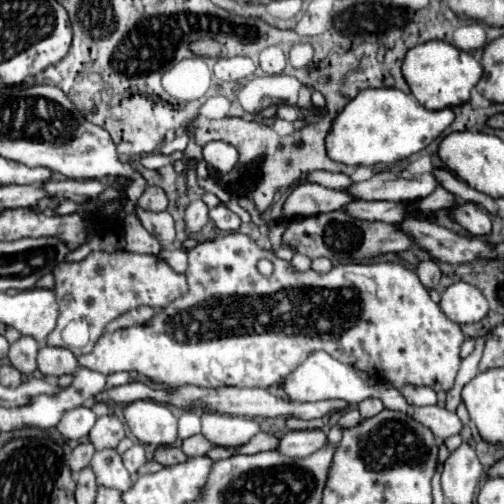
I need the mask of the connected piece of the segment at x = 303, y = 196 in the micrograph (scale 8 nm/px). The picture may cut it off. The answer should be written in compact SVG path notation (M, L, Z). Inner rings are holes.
M304 182L292 188L284 202L284 220L294 220L294 218L306 218L306 216L316 216L320 212L332 212L340 210L342 206L356 202L356 198L348 192L342 190L330 190L320 184Z

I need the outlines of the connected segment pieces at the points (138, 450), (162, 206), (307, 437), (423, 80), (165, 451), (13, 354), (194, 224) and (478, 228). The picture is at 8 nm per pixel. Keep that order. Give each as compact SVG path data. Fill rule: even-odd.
M134 444L130 450L126 450L122 454L122 462L124 462L126 470L130 474L134 474L140 468L140 464L146 462L146 450L144 450L144 446L142 444Z
M148 186L138 200L138 208L150 210L150 212L164 212L168 208L166 192L158 186Z
M298 430L288 432L278 440L278 452L292 458L304 458L312 452L324 448L326 444L326 432L322 430Z
M430 40L406 52L402 62L402 74L408 82L414 98L428 110L442 110L450 106L460 106L470 100L470 90L482 78L482 66L470 52L464 52L450 42Z
M158 448L158 450L152 450L150 452L150 458L154 458L154 460L158 460L158 462L162 462L162 464L168 464L168 466L172 466L172 464L180 464L180 462L186 462L188 460L188 456L180 450L180 448Z
M20 336L8 352L10 364L20 370L22 374L32 374L36 370L36 354L38 354L38 344L30 336Z
M196 198L186 208L186 214L184 214L184 232L186 234L200 232L204 224L208 224L208 206L200 198Z
M458 202L456 206L458 208L454 210L452 220L462 224L472 236L486 236L486 234L490 234L492 218L490 218L490 214L484 208L476 206L472 202Z

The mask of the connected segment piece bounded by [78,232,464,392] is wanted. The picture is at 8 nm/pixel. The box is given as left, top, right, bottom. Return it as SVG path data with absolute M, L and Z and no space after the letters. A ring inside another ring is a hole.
M230 232L230 234L224 234L224 236L218 236L214 240L206 240L206 242L200 242L196 248L192 248L188 252L188 270L186 270L186 280L188 280L188 292L180 298L176 298L172 304L168 304L166 308L162 308L148 324L142 324L142 326L132 326L132 328L124 328L124 330L116 330L116 332L104 332L100 336L100 340L96 342L94 350L80 356L78 358L78 364L82 368L90 368L90 370L96 370L96 372L102 372L104 376L110 376L114 372L130 372L130 370L136 370L138 374L158 382L158 384L164 384L168 388L176 388L176 386L184 386L184 384L194 384L194 386L204 386L204 388L220 388L220 386L238 386L238 388L246 388L246 386L258 386L258 388L268 388L272 384L280 384L280 380L292 372L292 368L296 368L298 364L302 364L310 352L316 352L316 350L326 350L332 358L344 362L344 364L350 364L358 370L364 370L368 372L370 376L382 380L382 382L388 382L396 388L402 388L406 384L412 384L412 386L428 386L432 390L444 390L448 392L452 386L454 386L454 378L458 374L458 368L460 368L460 346L464 342L464 334L462 334L462 328L460 324L456 322L450 322L444 312L438 308L436 302L432 302L432 298L428 296L428 290L424 288L424 284L420 282L420 278L416 276L414 270L402 266L402 264L396 264L396 262L376 262L376 264L370 264L368 266L370 272L366 272L364 264L355 264L355 262L349 262L346 264L338 264L338 266L332 266L330 272L326 274L320 274L320 272L314 272L314 270L306 270L306 272L298 272L292 268L290 262L278 258L274 252L270 250L264 250L260 248L250 236L246 234L240 234L240 232ZM262 258L268 258L272 264L274 264L274 272L270 276L262 276L256 268L256 262L262 260Z

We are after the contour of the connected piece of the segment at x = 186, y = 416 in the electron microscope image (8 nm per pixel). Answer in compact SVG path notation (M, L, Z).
M184 412L178 418L178 438L186 440L198 432L200 432L200 416L194 412Z

